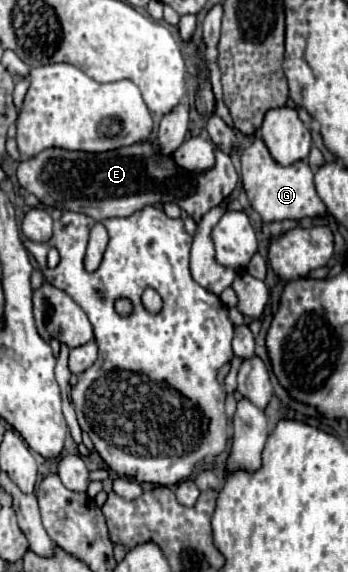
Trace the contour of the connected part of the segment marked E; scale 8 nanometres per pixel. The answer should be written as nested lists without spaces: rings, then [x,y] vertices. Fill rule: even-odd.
[[[148,141],[104,153],[50,147],[32,159],[22,159],[16,177],[18,183],[44,205],[62,211],[78,211],[96,221],[106,217],[128,217],[148,205],[164,205],[168,199],[178,203],[194,221],[200,221],[200,217],[228,197],[238,183],[236,167],[222,151],[216,151],[216,165],[212,169],[192,173],[176,167],[172,157],[162,155],[160,149]]]

